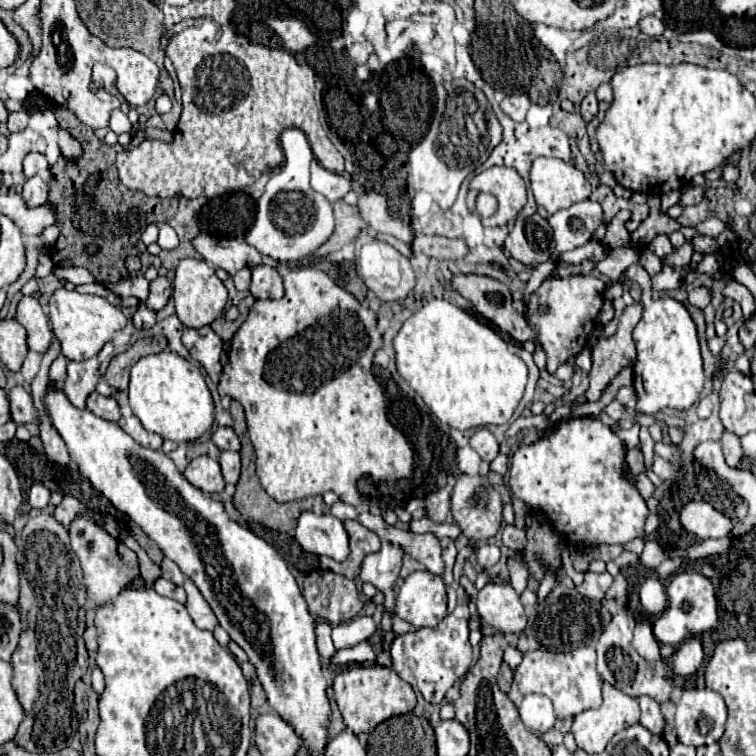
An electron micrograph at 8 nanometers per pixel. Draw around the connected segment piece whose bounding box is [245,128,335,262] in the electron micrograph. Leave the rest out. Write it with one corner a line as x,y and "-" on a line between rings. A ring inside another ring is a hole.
289,128
281,134
281,146
285,152
285,164
277,176
273,176
263,196
257,202
257,218
245,240
261,254
271,256
277,262
297,262
313,254
323,246
335,230
335,216
331,202
317,194
309,184
309,164
313,152
305,134
297,128

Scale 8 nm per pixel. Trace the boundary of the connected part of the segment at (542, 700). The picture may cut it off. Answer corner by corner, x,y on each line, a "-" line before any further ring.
529,694
519,706
521,720
531,732
547,732
555,724
555,712
549,698
539,694

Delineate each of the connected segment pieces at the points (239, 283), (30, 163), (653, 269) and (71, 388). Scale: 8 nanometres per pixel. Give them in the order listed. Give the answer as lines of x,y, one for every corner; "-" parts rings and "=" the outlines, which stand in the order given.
249,268
239,270
239,272
233,276
233,282
235,282
235,288
237,288
237,290
247,290
249,284
251,284
251,270
249,270
=
27,154
25,160
23,160
23,170
25,170
25,176
31,178
31,176
37,176
41,170
47,168
47,160
43,154
=
641,250
641,256
639,256
639,264
649,272
649,276
655,276
659,270
661,270
661,260
649,250
=
89,358
83,362
69,362
67,366
67,378
63,384
63,390
69,398
69,402
77,408
85,408
87,396
95,392
99,380
99,360

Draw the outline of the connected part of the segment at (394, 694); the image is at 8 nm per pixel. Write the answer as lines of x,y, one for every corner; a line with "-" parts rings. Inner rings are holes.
357,664
337,672
333,678
333,698
339,706
345,726
351,728
355,734
371,732
383,720
405,714
415,708
413,688
405,680
401,680
393,668
385,668
379,664
373,666

